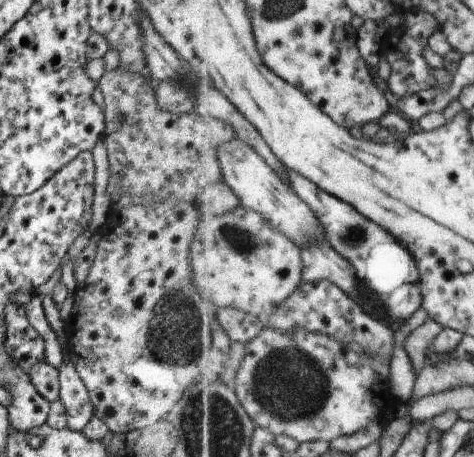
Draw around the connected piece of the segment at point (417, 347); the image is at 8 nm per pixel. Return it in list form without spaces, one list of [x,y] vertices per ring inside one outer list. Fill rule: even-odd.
[[[430,318],[425,323],[424,326],[416,329],[410,336],[406,339],[405,347],[414,362],[414,368],[421,372],[428,366],[428,362],[431,359],[427,354],[428,348],[431,348],[434,342],[434,330],[444,330],[445,326],[442,323],[438,324],[436,320]]]

